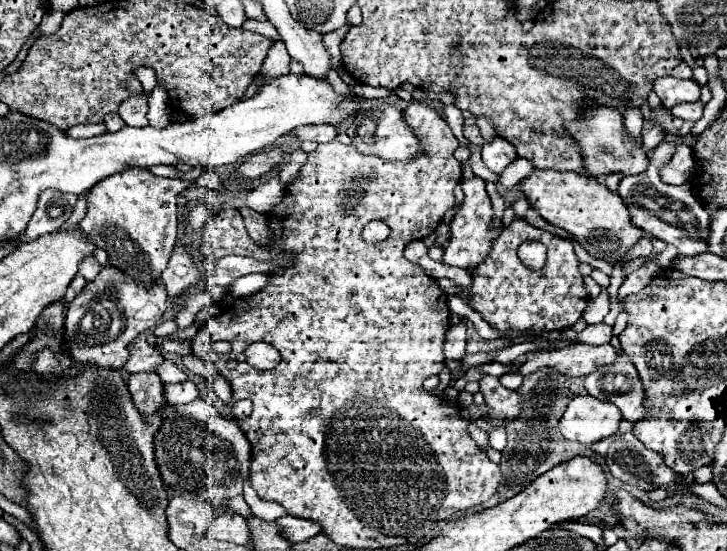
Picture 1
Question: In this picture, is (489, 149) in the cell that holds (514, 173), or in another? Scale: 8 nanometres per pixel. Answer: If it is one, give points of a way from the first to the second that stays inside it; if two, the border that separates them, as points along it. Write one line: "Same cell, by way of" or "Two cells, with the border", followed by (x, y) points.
Two cells, with the border (500, 175), (506, 169), (506, 166), (508, 166), (508, 164), (513, 163), (513, 161), (517, 157)

